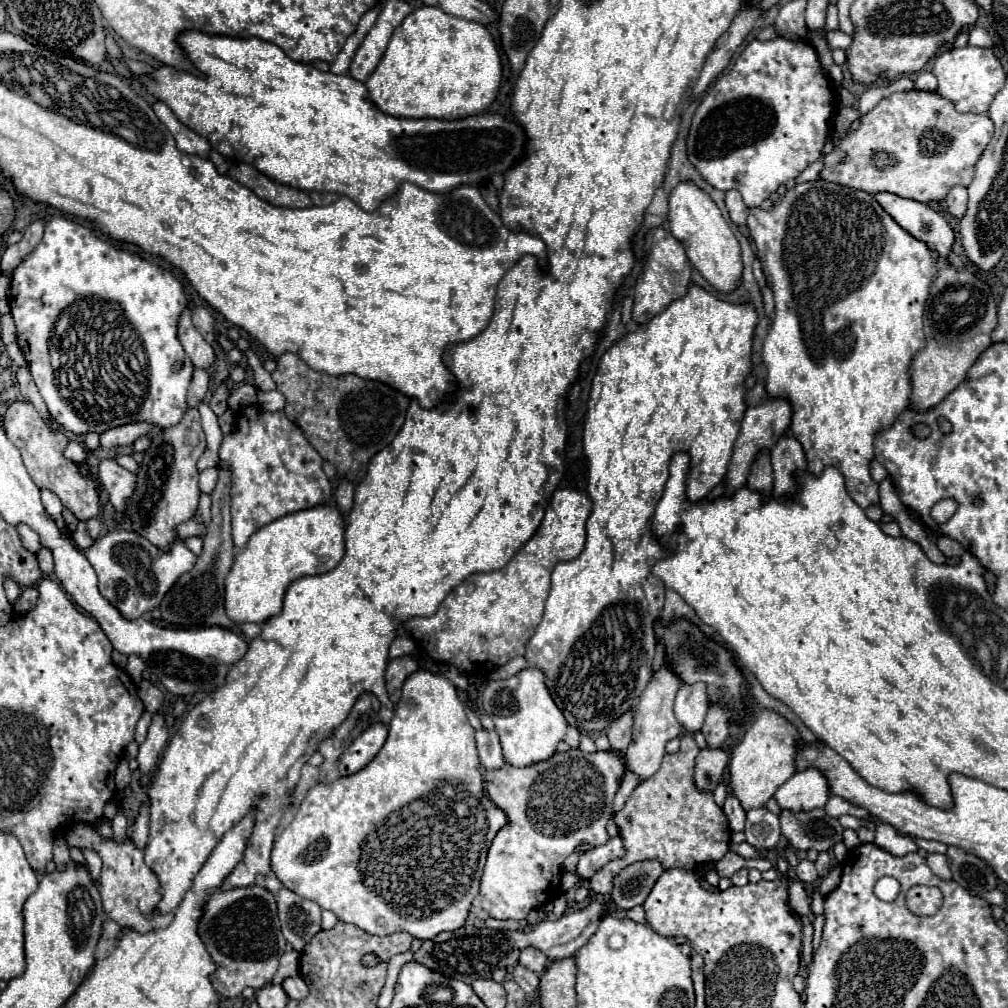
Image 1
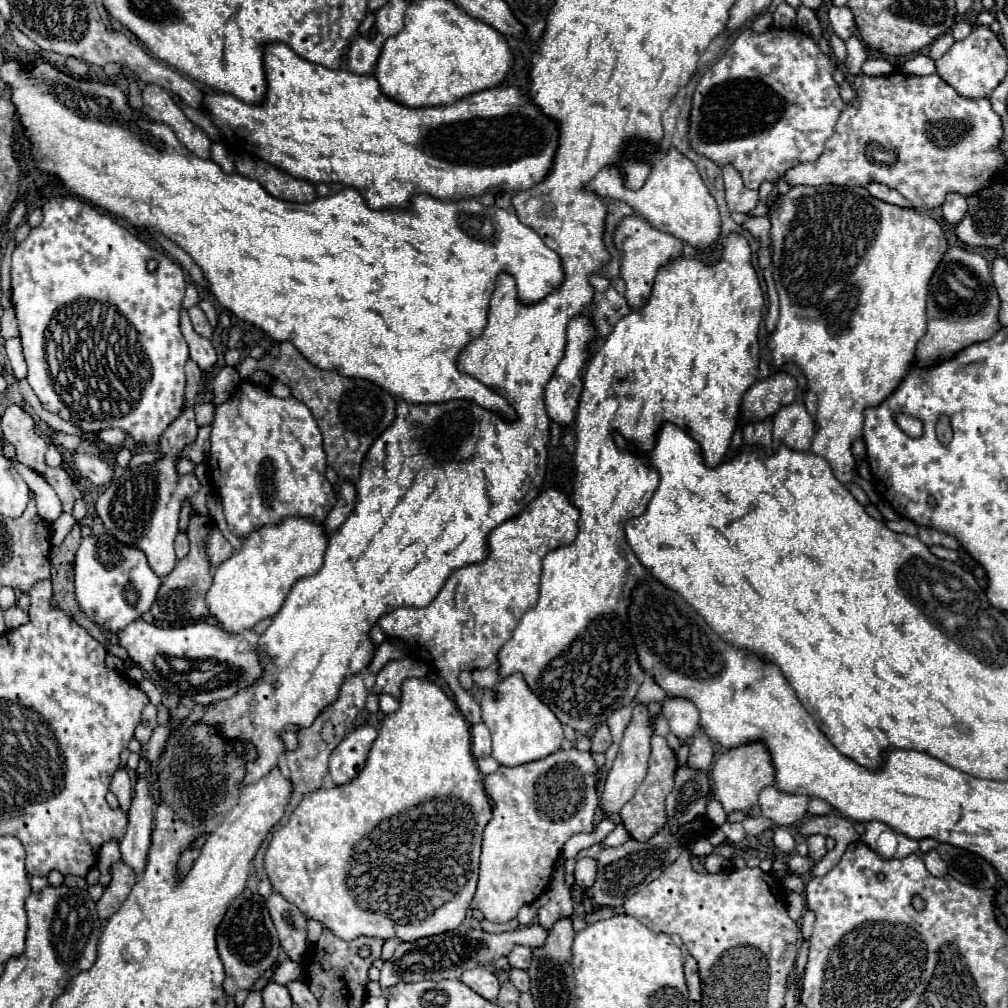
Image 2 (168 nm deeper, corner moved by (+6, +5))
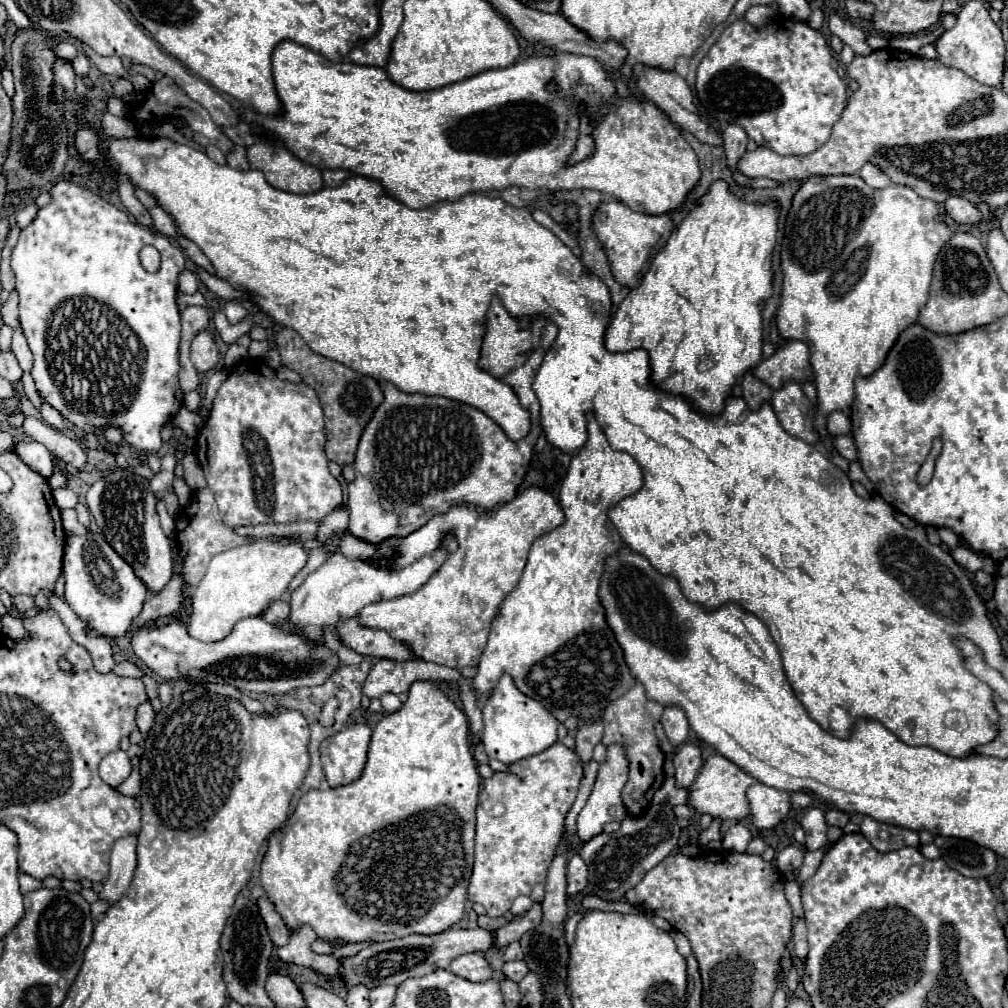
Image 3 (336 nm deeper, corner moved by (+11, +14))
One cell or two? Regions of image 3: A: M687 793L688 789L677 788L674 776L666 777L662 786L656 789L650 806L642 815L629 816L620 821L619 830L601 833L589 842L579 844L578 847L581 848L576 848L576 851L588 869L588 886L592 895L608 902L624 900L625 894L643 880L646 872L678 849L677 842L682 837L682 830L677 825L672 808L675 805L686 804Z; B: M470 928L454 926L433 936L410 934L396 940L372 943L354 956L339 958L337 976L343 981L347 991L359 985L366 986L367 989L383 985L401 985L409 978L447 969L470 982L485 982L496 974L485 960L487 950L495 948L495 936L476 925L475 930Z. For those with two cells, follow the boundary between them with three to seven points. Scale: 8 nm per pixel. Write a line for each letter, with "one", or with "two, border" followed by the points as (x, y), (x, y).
A: one
B: two, border (485, 954), (478, 951), (461, 953), (450, 963), (450, 968)

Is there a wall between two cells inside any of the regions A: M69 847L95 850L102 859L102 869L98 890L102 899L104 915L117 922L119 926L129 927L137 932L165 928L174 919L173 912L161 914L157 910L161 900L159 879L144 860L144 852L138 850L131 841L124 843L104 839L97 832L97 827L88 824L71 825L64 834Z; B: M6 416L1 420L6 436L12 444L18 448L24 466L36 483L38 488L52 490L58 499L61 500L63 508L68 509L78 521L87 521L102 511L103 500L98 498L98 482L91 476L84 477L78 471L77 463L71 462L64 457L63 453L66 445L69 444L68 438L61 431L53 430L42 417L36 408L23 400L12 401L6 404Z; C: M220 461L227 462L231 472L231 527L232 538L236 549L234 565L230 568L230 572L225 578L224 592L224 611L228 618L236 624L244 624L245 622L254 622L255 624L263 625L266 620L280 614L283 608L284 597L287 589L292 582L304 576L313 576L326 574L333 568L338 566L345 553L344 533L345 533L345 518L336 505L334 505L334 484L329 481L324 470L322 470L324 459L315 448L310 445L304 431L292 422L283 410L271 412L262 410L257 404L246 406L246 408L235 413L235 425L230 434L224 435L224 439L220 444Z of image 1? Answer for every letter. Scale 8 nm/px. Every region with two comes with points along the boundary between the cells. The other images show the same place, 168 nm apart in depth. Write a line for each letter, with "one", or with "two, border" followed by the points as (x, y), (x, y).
A: one
B: one
C: two, border (333, 504), (322, 503), (286, 513), (260, 527), (248, 539), (245, 546), (236, 552)

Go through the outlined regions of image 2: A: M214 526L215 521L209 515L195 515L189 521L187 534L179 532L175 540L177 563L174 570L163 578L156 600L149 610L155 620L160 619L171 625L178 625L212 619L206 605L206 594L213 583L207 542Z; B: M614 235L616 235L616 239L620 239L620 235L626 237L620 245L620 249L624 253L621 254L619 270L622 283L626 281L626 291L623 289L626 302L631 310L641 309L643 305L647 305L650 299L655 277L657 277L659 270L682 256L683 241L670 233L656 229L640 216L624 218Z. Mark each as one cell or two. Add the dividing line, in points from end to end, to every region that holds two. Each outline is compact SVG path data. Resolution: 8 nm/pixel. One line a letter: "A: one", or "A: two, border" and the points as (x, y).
A: two, border (187, 534), (188, 551), (184, 557), (177, 559)
B: one

